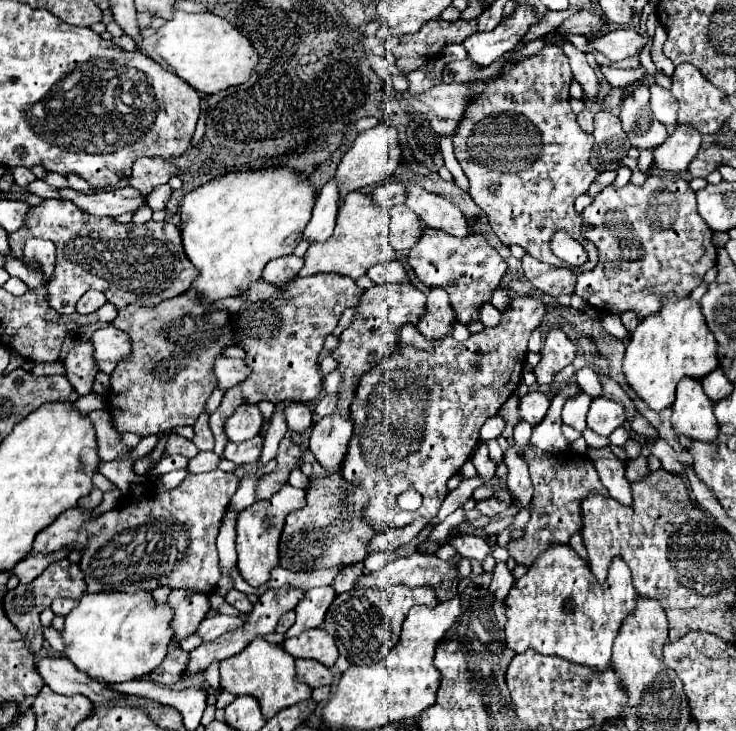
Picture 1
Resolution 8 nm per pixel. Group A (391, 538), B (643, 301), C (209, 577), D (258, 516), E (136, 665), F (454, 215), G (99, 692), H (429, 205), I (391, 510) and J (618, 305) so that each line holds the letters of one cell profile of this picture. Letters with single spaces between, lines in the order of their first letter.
A
B J
C
D
E
F H
G
I

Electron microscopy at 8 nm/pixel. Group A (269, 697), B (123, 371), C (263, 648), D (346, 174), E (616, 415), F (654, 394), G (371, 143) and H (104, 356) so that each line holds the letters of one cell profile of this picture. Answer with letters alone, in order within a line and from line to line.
A C
B
D G
E
F
H

